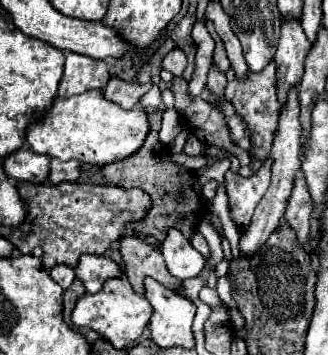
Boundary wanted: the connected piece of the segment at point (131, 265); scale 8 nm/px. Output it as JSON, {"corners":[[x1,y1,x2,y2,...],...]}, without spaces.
{"corners":[[121,237,119,239,119,251,125,263,125,275,133,287,133,291,137,291,139,295,143,295,143,279,145,277,153,277,159,283,163,283,165,287,171,289,179,289,181,281,177,281,173,275,169,275,165,261,161,257,161,251,151,247,149,243,145,243,141,237]]}

